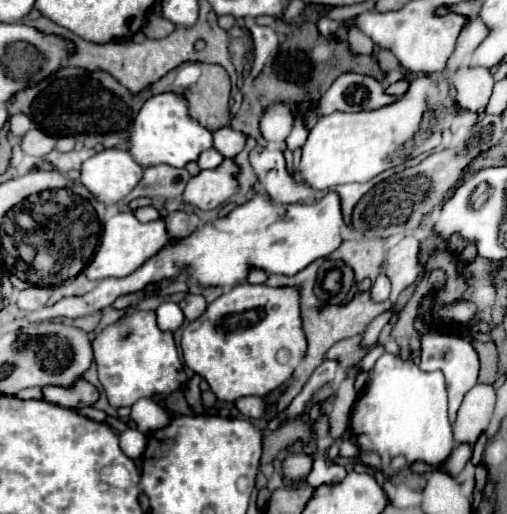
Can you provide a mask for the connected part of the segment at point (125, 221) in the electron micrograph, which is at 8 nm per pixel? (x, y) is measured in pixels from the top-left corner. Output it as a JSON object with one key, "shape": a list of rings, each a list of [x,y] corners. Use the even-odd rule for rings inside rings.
{"shape":[[[119,212],[117,216],[113,216],[111,220],[105,222],[101,246],[99,246],[93,262],[85,268],[85,276],[89,280],[103,280],[103,278],[109,278],[109,276],[119,276],[119,278],[129,276],[145,260],[149,260],[163,246],[167,246],[167,242],[169,242],[169,234],[167,234],[165,224],[163,224],[161,218],[155,220],[155,222],[143,224],[135,218],[133,212]]]}

